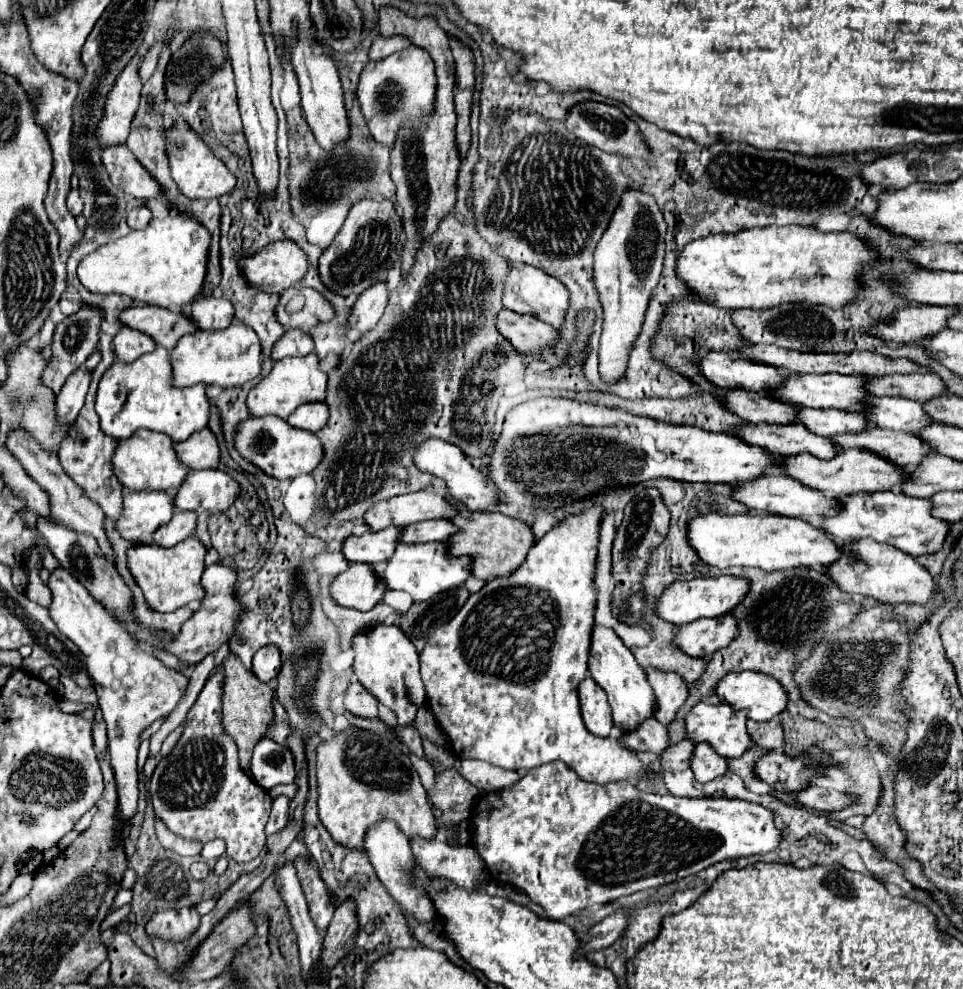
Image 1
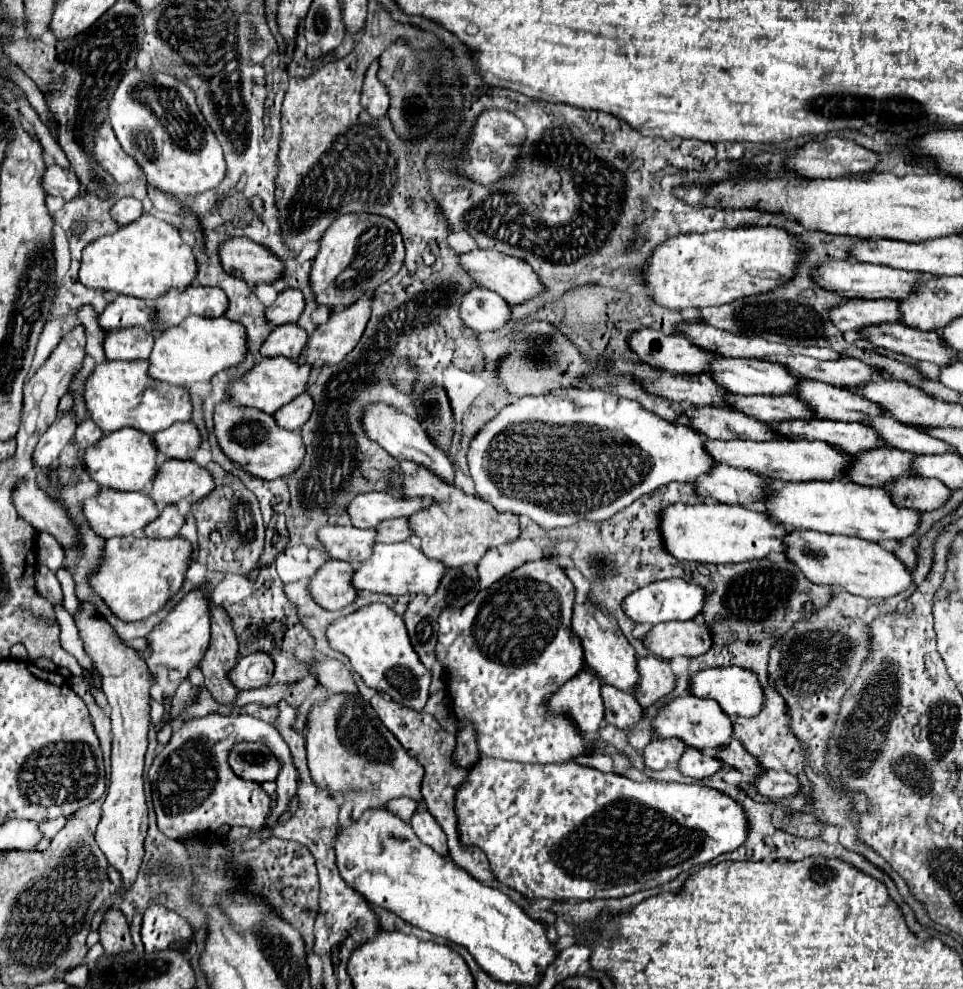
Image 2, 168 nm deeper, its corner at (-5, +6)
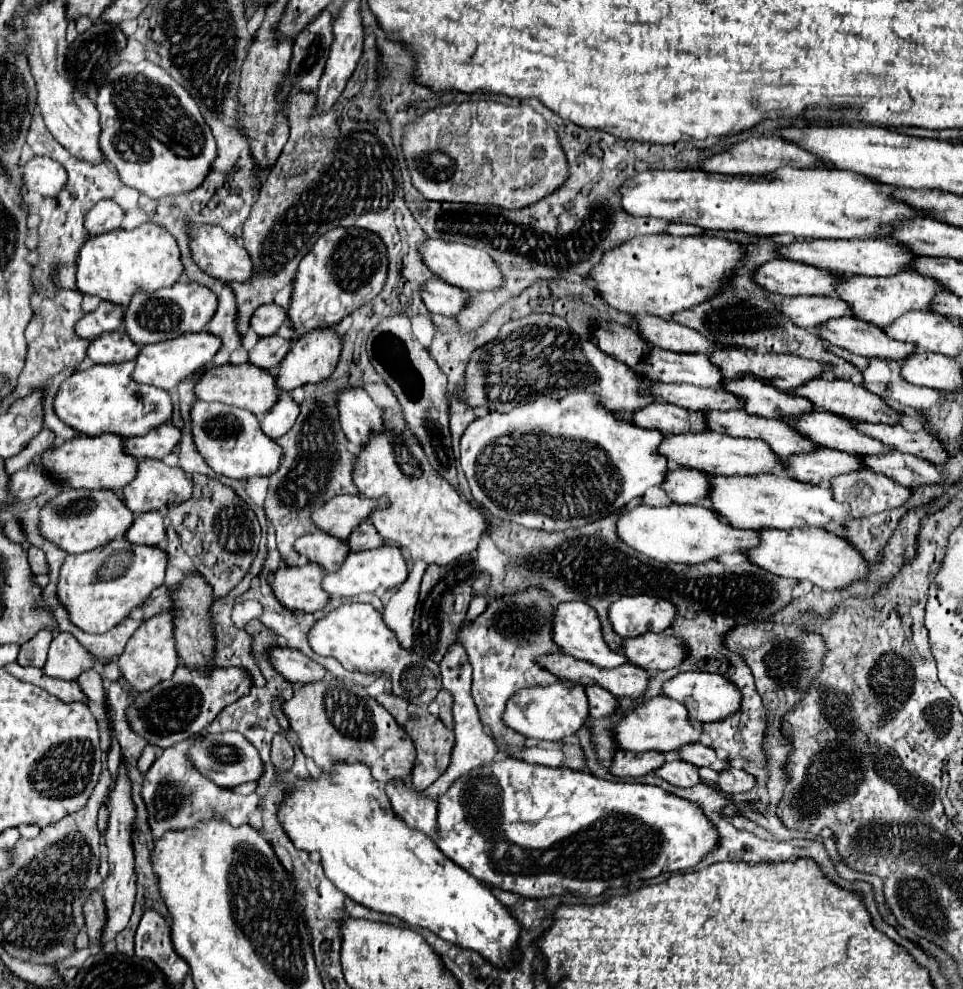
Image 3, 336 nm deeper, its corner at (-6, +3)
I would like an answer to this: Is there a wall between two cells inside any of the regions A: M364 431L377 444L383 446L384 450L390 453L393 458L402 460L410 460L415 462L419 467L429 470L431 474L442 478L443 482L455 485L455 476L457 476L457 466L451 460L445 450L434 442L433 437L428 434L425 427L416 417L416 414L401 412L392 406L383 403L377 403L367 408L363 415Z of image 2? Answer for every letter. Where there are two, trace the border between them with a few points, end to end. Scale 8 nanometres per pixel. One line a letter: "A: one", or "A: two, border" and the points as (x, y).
A: one

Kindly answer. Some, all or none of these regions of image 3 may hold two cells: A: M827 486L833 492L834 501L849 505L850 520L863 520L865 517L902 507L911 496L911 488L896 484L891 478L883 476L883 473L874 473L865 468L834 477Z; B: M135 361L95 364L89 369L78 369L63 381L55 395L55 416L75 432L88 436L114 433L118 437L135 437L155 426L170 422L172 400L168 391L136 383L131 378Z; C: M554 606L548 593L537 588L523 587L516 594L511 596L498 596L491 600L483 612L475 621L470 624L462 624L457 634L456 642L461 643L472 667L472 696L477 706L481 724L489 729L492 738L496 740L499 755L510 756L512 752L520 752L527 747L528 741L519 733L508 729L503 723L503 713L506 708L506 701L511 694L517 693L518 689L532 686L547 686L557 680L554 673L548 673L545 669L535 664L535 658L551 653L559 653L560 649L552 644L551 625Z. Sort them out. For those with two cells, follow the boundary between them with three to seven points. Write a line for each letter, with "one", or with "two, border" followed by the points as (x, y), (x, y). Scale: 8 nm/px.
A: one
B: one
C: one

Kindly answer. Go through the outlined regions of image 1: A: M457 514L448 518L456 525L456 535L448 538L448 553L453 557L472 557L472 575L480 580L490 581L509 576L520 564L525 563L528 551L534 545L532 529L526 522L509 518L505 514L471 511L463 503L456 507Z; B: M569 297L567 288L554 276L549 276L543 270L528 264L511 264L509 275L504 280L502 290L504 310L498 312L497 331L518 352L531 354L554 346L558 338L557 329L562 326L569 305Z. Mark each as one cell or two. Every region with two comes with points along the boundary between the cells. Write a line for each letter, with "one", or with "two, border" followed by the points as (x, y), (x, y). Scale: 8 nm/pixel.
A: one
B: two, border (504, 309), (508, 308), (520, 314), (532, 314), (556, 329)

